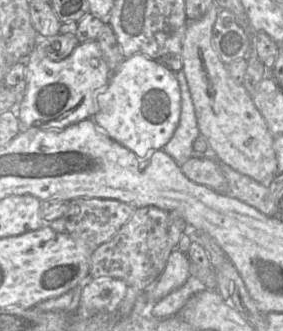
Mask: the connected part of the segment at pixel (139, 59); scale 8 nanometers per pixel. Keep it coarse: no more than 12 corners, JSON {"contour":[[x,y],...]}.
{"contour":[[135,54],[91,118],[143,157],[178,126],[175,72]]}

